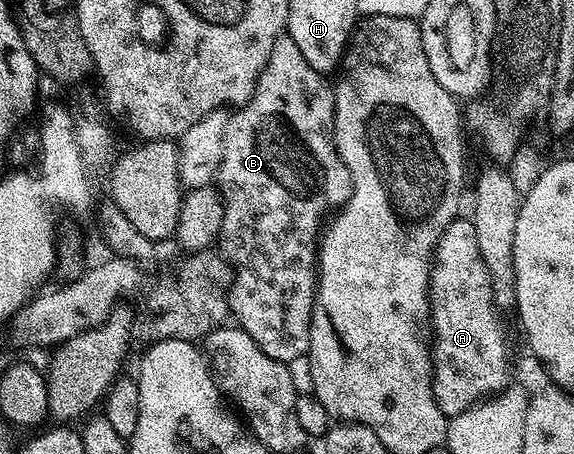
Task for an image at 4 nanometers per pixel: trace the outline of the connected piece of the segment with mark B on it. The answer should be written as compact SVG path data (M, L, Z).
M287 33L279 35L274 41L274 49L270 49L270 57L258 77L256 88L250 97L250 101L246 101L243 107L235 108L229 114L226 137L222 141L222 165L218 169L214 180L224 202L224 216L222 217L222 229L220 230L218 243L219 246L224 246L224 255L232 262L232 284L229 282L226 287L228 310L231 318L235 320L243 331L250 333L250 337L254 337L254 341L260 346L262 353L266 353L266 357L274 357L274 361L289 365L295 364L295 359L303 360L308 353L312 306L316 300L316 253L322 224L329 213L335 212L344 206L344 202L347 201L352 192L350 169L346 169L342 157L338 157L336 146L332 140L336 93L333 84L331 82L327 83L327 81L328 79L323 74L312 69L309 61L302 57L302 52L294 43L292 36Z

